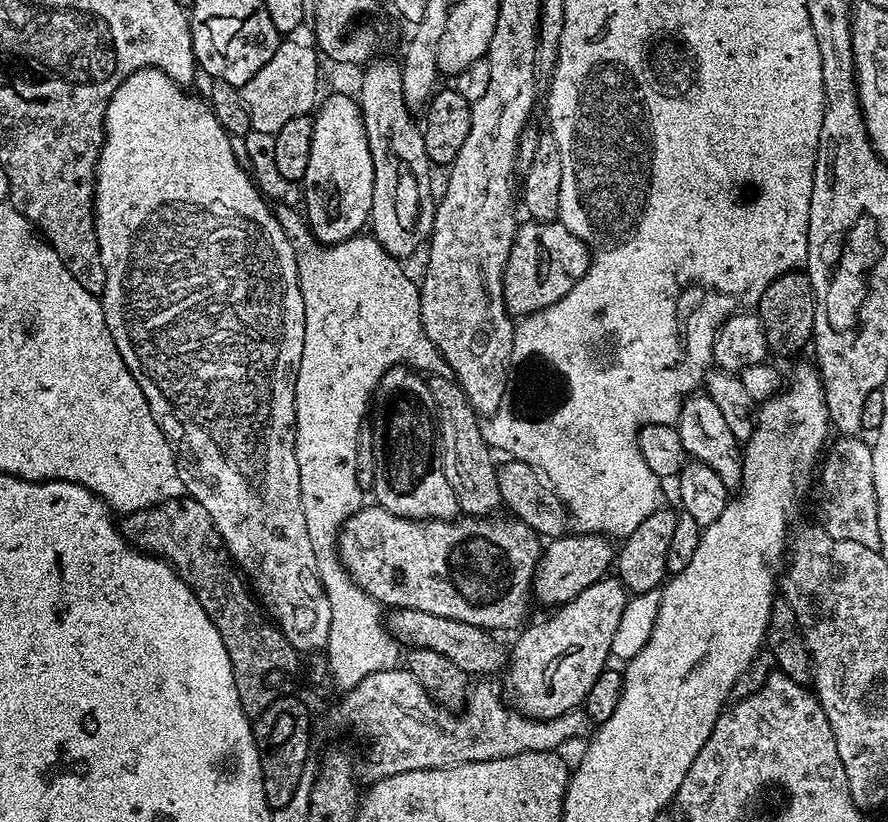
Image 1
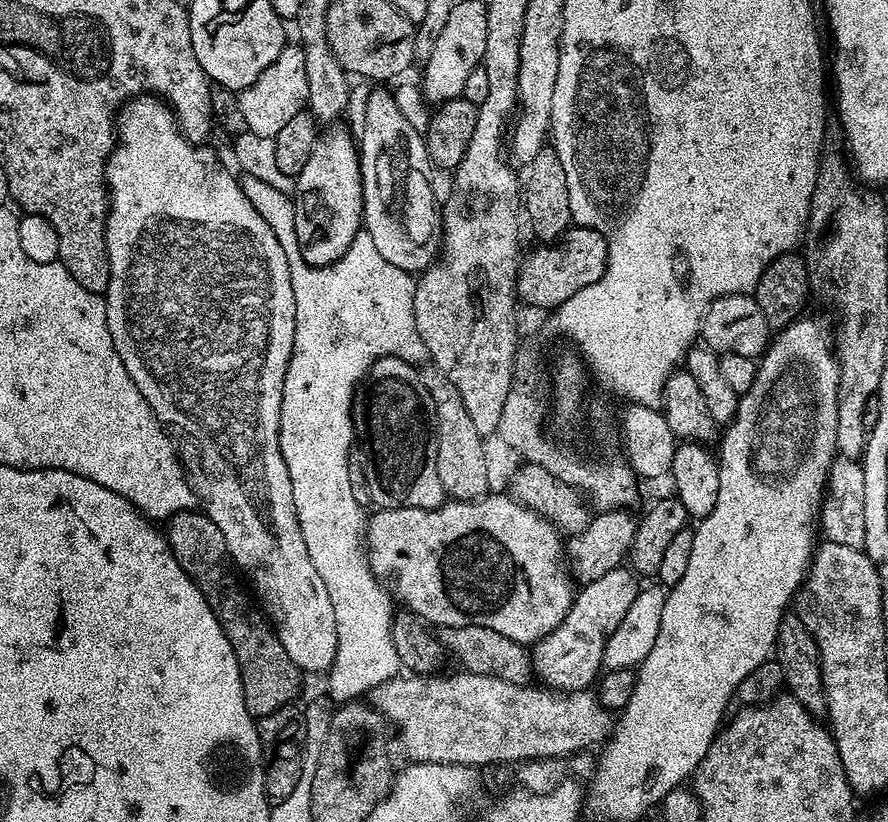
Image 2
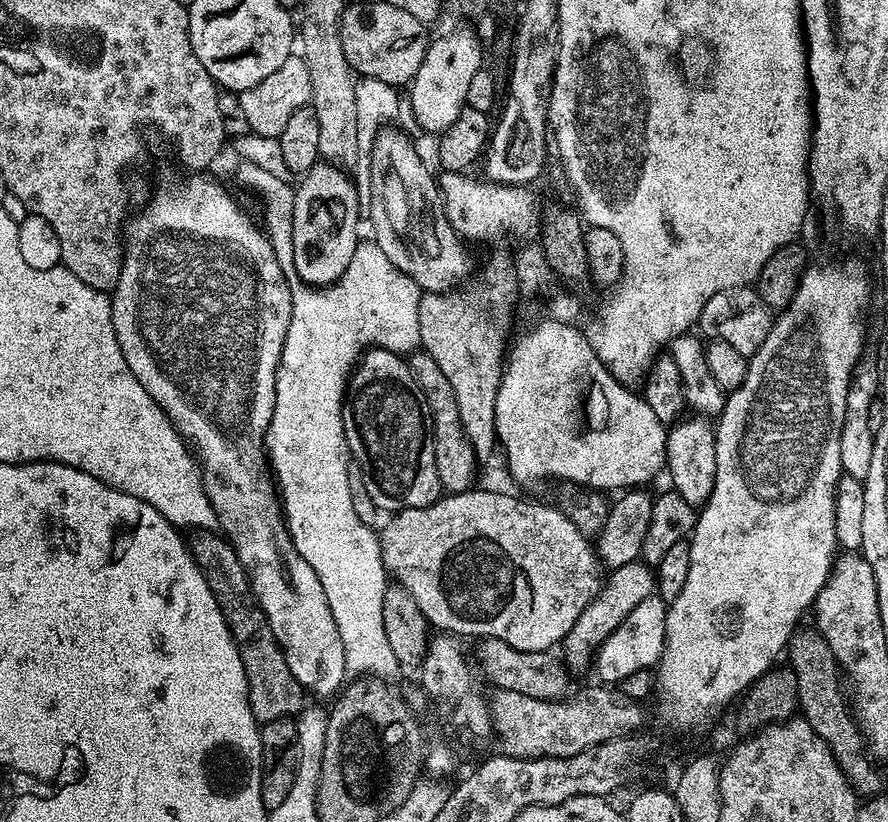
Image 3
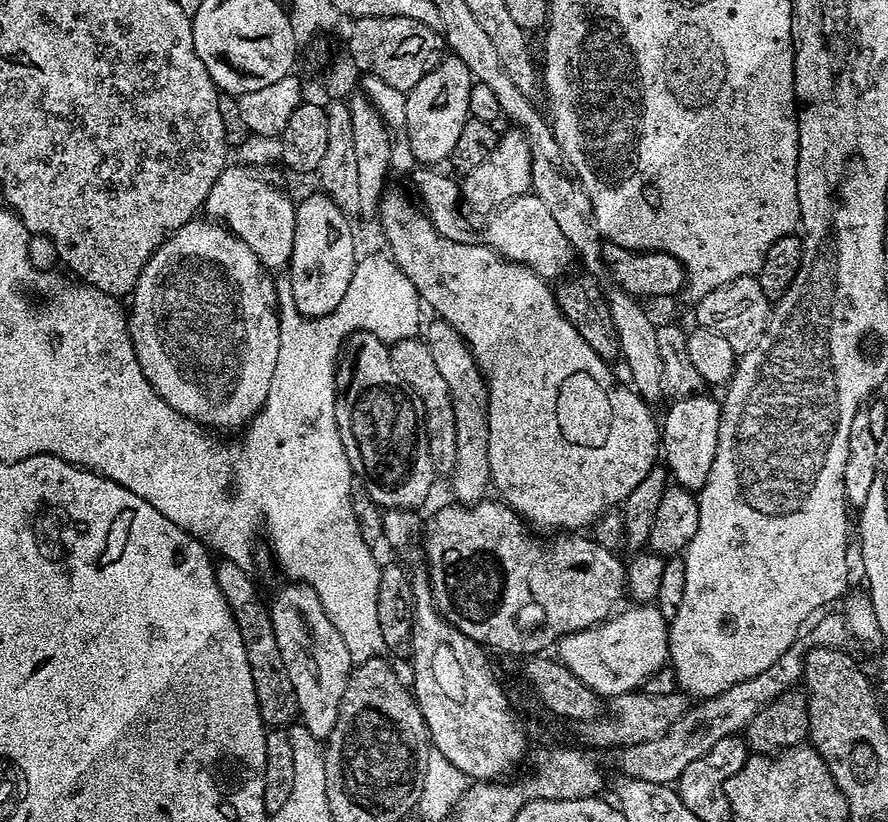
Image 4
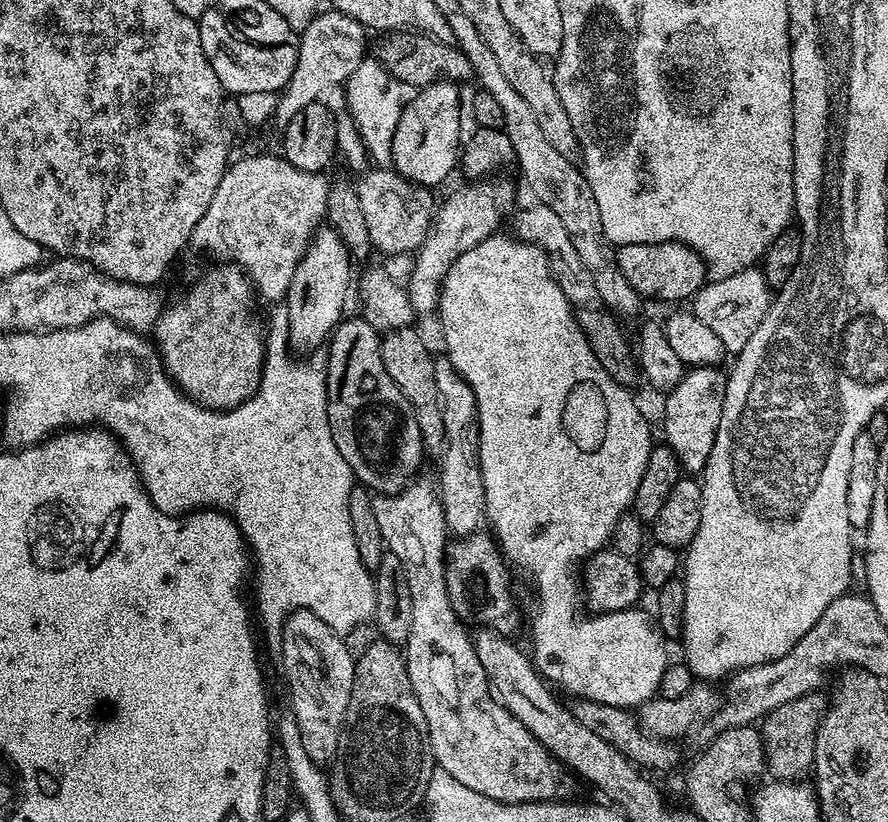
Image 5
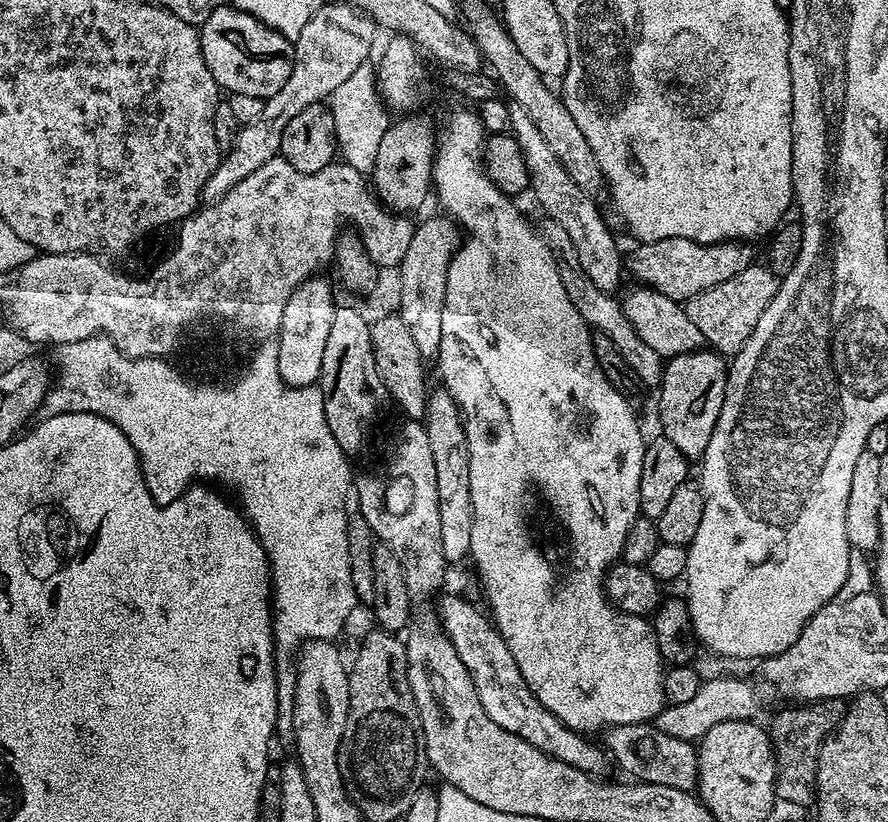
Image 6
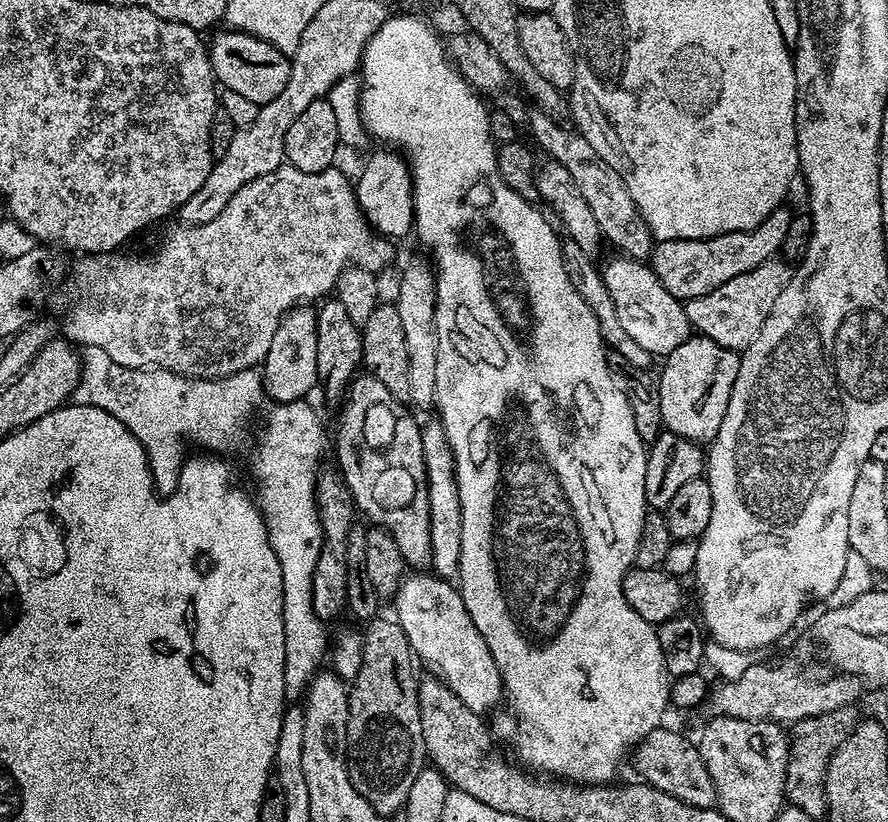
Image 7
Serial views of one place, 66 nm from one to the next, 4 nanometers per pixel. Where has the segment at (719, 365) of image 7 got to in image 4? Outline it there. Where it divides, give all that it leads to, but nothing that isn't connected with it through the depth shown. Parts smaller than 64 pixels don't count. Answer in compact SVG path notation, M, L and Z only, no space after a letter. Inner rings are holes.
M693 393L672 402L660 429L662 435L662 460L671 479L686 490L699 493L710 478L710 466L714 466L714 454L718 454L718 430L720 429L721 403L705 393Z

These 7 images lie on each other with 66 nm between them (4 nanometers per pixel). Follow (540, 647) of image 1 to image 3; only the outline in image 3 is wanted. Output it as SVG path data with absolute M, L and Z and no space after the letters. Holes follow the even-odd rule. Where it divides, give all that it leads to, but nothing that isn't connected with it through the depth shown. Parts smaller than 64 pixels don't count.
M643 559L626 562L626 566L618 566L607 573L606 579L601 583L600 592L589 602L586 610L574 622L574 626L562 641L564 656L562 660L573 673L580 672L584 667L591 665L594 660L594 649L598 648L610 633L638 606L656 592L656 578L653 569L645 564Z

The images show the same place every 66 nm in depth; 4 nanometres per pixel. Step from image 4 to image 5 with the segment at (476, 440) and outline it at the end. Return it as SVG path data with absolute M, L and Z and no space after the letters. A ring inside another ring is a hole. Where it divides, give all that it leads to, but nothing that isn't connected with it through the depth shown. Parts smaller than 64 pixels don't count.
M447 358L436 360L434 378L438 382L438 398L442 410L444 423L444 453L438 457L440 464L440 484L438 480L438 495L440 504L444 507L444 520L448 523L449 533L457 537L467 536L470 532L477 531L479 524L485 519L484 487L482 486L482 470L480 469L480 421L476 419L476 399L474 390L463 378L456 373L456 367Z

